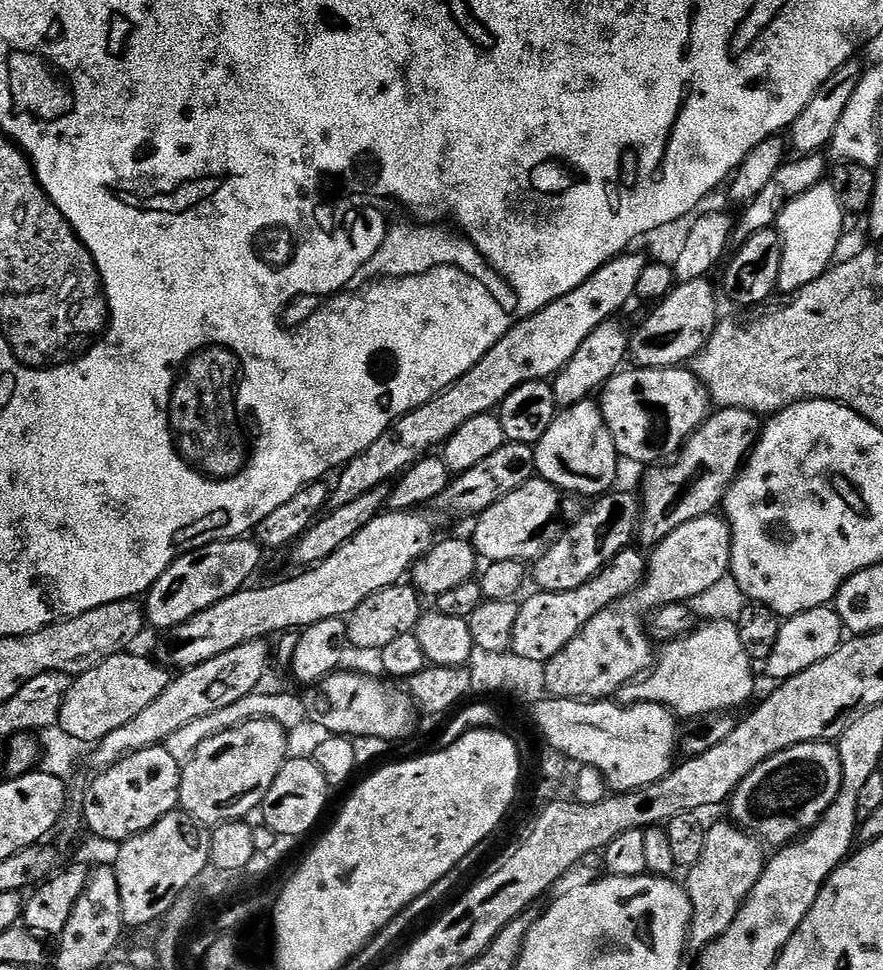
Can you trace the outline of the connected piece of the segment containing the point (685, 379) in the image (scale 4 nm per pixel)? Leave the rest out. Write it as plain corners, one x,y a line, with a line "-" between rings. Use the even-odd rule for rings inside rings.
687,367
629,368
629,372
621,370
604,383
598,393
598,403
606,418
606,426
614,438
617,453
625,461
633,460
636,464
652,466
665,458
675,457
689,436
700,429
700,425
710,415
710,397
704,383

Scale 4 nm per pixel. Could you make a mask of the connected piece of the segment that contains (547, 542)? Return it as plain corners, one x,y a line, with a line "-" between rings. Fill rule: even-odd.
534,478
518,490
495,500
485,512
475,517
476,529
470,533
472,547
484,562
535,562
552,545
553,533
548,533
560,512
562,493
550,482

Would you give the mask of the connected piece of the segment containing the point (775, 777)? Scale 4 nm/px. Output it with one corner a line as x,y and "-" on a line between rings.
832,742
800,744
784,749
766,760
762,768
764,772
768,771
768,777
761,784
761,773
754,771
732,793
730,820
765,845
783,846
811,832
838,798
844,777
840,749

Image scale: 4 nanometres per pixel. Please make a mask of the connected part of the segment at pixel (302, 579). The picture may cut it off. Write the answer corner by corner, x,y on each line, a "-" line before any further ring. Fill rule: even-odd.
388,510
371,520
350,542
343,544
334,554
330,554
322,563
301,571
301,576
293,580
280,580
277,584
268,584
265,588
245,587
230,598
202,610
194,618
171,629
172,641
162,657
163,663
172,670
187,670
200,664
210,662
210,658
224,656
243,644
252,640
264,640
268,636
275,637
289,630
303,630
323,620
347,618
366,598
373,596
378,590
389,588
391,584
399,584
409,575
416,561
432,547
432,524
416,510

